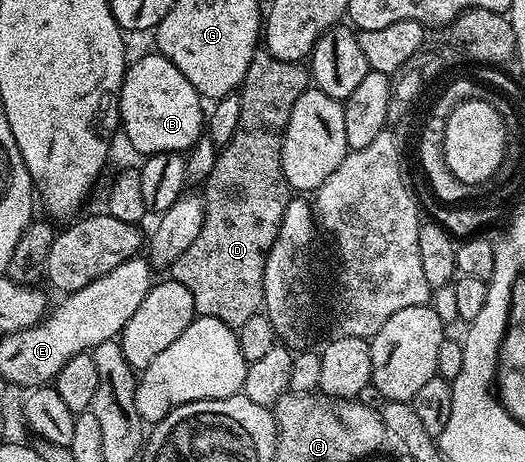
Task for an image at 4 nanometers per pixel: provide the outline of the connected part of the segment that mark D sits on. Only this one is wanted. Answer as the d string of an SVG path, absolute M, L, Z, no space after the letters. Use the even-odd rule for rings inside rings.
M265 52L255 53L240 87L240 120L236 123L236 132L232 132L232 140L219 149L216 164L204 183L204 228L200 228L200 236L192 240L180 260L168 267L169 277L192 292L195 315L215 318L228 327L237 328L263 309L266 258L278 238L284 212L292 197L290 185L284 176L282 141L292 108L311 82L309 69L302 62L285 62Z

